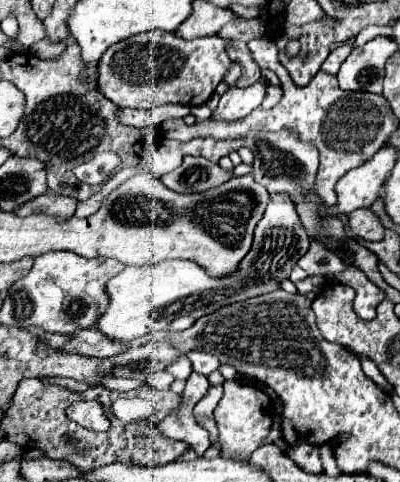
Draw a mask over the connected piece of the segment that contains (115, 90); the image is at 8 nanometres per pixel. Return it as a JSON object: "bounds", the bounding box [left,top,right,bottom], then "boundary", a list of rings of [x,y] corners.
{"bounds":[98,30,234,108],"boundary":[[[150,30],[112,44],[100,58],[98,86],[118,106],[152,108],[162,104],[204,104],[234,64],[226,52],[230,40],[220,36],[184,40],[174,32]]]}

